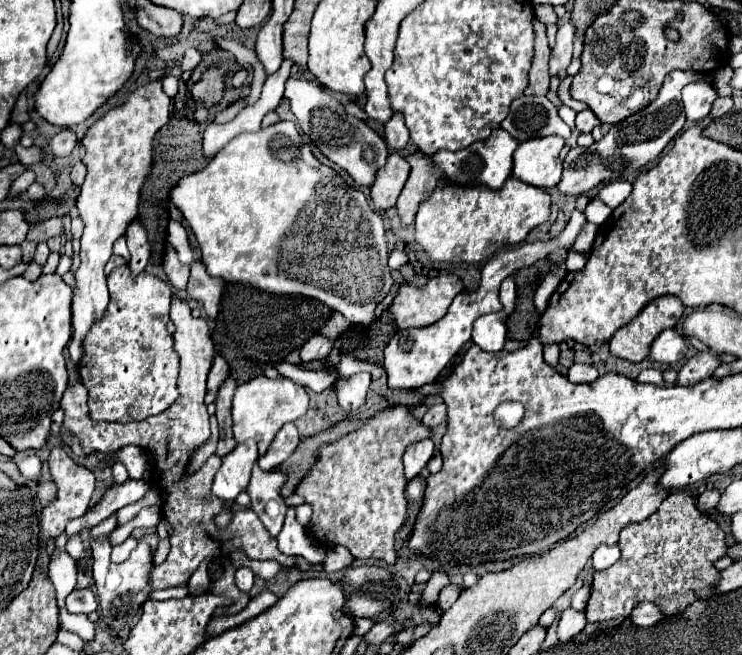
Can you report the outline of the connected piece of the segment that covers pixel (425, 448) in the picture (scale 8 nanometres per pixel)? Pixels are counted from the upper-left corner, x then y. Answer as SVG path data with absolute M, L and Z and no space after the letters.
M422 439L414 445L410 445L404 453L404 475L406 475L406 479L416 477L422 471L422 467L428 463L432 453L434 453L432 439Z

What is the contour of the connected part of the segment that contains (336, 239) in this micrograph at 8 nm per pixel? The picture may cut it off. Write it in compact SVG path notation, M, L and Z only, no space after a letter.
M292 121L238 135L202 171L182 177L170 199L194 231L210 277L252 285L264 293L318 299L342 313L356 331L374 325L374 309L392 287L382 217L372 211L360 189L342 185L342 177L312 155Z

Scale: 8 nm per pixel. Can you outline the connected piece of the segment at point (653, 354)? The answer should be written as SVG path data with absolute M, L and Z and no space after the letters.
M666 329L662 331L654 341L652 341L652 347L650 347L650 355L648 359L650 361L656 361L656 363L666 363L666 365L674 365L678 361L682 361L688 353L688 343L686 339L674 331L674 329Z

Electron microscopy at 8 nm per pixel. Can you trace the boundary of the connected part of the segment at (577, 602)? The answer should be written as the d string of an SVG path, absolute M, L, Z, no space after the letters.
M584 585L584 587L582 587L582 589L580 589L580 591L578 591L578 593L572 597L572 603L570 603L570 605L572 605L574 609L580 609L580 611L584 611L584 609L586 609L588 595L590 595L590 587L586 587L586 585Z

